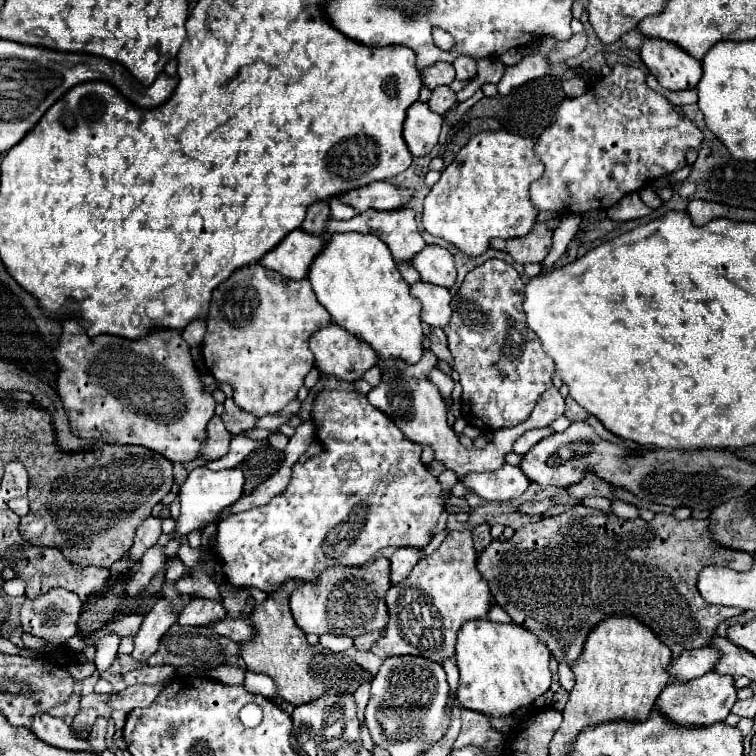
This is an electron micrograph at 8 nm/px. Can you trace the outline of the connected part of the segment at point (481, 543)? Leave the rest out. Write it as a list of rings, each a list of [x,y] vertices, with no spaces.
[[[484,523],[473,530],[474,548],[476,548],[477,552],[481,552],[492,542],[493,538],[490,534],[490,528],[488,524]]]

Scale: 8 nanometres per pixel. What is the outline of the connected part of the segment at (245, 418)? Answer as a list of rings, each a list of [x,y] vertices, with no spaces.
[[[226,398],[224,402],[224,414],[222,414],[222,420],[224,420],[224,426],[228,432],[232,432],[234,436],[244,432],[244,430],[252,430],[256,426],[256,416],[240,410],[232,398]]]

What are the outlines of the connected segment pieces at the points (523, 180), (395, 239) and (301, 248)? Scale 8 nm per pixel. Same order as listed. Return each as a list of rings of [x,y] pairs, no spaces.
[[[506,130],[480,132],[478,136],[470,138],[468,144],[456,154],[452,164],[442,170],[442,178],[438,180],[438,184],[432,186],[430,194],[426,196],[422,214],[424,230],[432,236],[442,236],[470,256],[486,252],[490,238],[516,238],[528,234],[538,216],[538,210],[534,210],[534,206],[530,204],[528,186],[544,172],[544,164],[540,162],[540,158],[534,156],[532,148],[534,140],[510,134]]]
[[[398,208],[398,210],[368,210],[362,214],[356,214],[352,220],[348,222],[338,222],[338,220],[330,220],[327,224],[327,231],[320,237],[328,240],[334,232],[362,232],[362,234],[376,234],[382,242],[386,242],[386,246],[390,248],[392,256],[396,262],[410,262],[412,256],[416,252],[420,252],[426,242],[422,238],[422,234],[418,232],[416,226],[416,214],[412,208]]]
[[[292,230],[276,248],[260,258],[260,264],[292,280],[300,280],[308,274],[308,266],[322,250],[322,246],[324,242],[318,236],[306,234],[302,230]]]

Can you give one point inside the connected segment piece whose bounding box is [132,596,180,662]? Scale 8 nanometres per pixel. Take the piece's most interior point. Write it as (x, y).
(162, 616)

